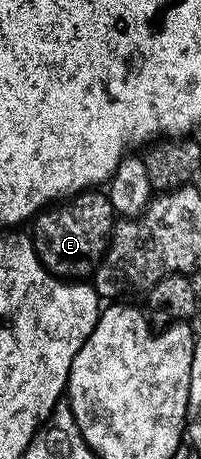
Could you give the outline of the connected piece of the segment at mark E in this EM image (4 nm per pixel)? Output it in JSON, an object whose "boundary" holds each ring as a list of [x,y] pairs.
{"boundary":[[[91,187],[37,213],[32,218],[28,236],[34,243],[40,263],[51,275],[63,279],[86,279],[93,274],[106,254],[106,243],[114,230],[115,220],[116,214],[109,196]]]}

